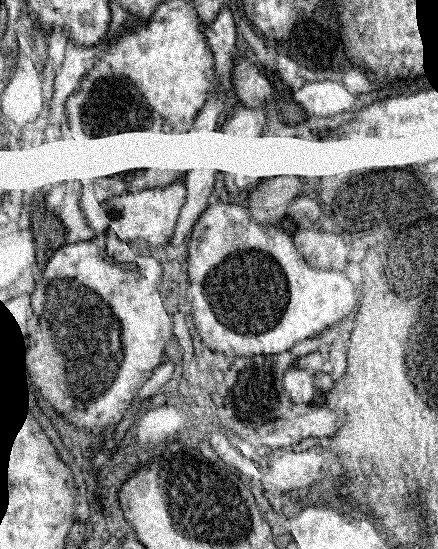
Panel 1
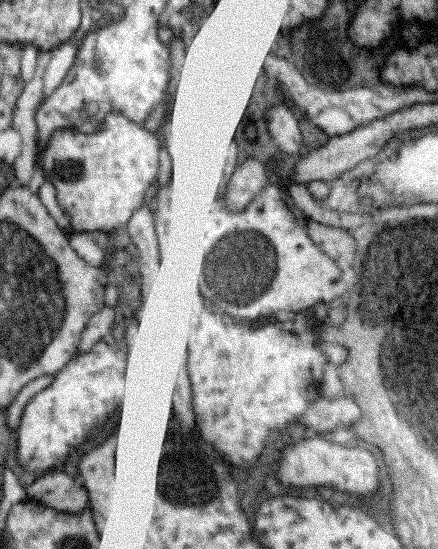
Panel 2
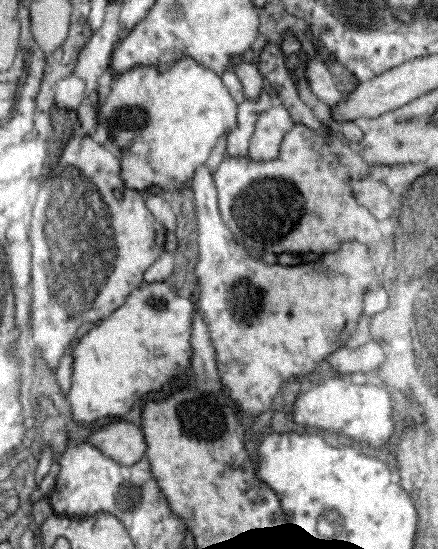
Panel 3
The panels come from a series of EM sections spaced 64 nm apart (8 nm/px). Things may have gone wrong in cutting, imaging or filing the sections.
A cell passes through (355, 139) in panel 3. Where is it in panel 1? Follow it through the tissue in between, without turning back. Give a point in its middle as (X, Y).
(306, 214)

